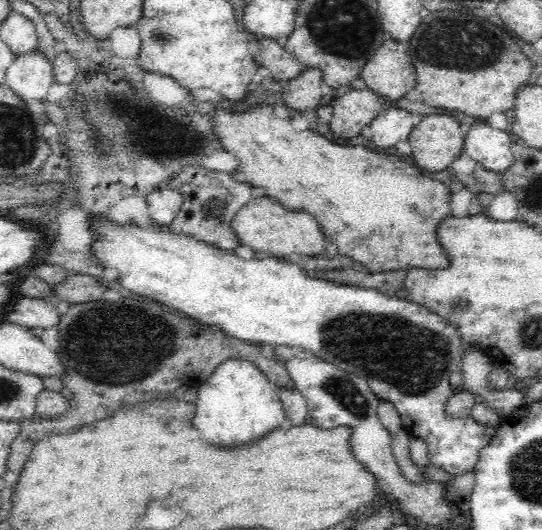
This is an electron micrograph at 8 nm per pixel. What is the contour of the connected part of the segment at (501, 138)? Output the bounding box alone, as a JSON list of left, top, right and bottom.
[463,121,515,171]

